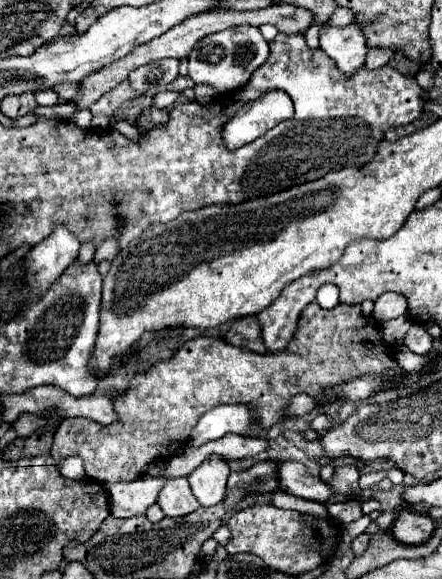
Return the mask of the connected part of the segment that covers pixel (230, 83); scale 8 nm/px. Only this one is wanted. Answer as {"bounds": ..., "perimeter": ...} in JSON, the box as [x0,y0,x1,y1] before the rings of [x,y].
{"bounds":[189,26,269,92],"perimeter":[[[235,26],[205,36],[189,54],[189,76],[195,84],[209,84],[219,92],[233,92],[245,86],[249,76],[269,58],[269,44],[255,26]]]}

